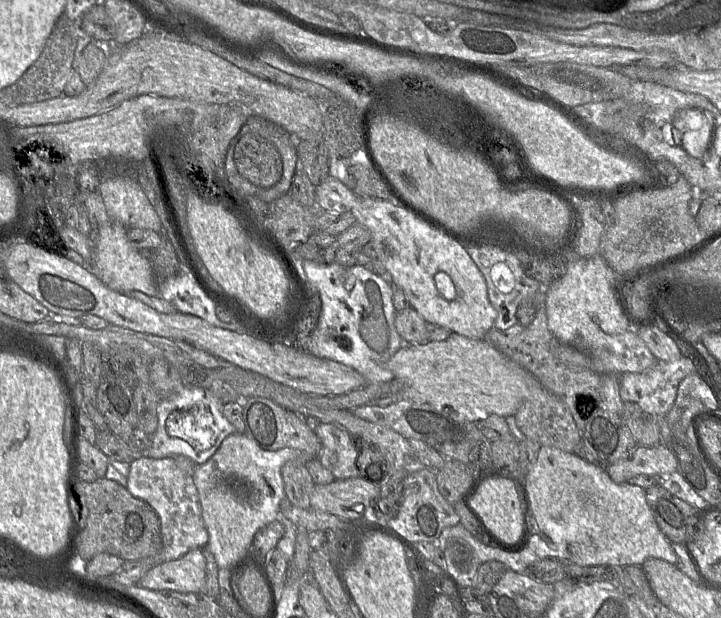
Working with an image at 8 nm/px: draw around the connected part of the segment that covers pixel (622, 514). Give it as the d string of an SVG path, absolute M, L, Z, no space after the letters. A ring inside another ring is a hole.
M541 446L536 461L525 478L531 516L526 547L538 558L556 558L579 566L641 566L648 558L676 564L676 554L671 542L661 532L647 504L645 489L629 483L615 483L605 470L582 460L573 452L551 446Z

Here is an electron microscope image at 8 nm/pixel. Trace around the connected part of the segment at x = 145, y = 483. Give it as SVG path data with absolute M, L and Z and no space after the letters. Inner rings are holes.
M138 456L130 463L127 489L134 497L147 502L156 511L161 521L162 549L148 558L124 561L120 569L113 574L116 583L121 586L138 584L153 567L179 559L193 549L207 547L209 535L202 517L199 494L192 473L182 470L173 457L155 459Z

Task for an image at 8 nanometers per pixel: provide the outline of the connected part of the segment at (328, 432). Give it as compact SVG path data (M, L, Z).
M313 416L305 417L308 427L315 431L321 443L318 459L338 480L359 477L356 465L357 440L345 430L319 422Z

